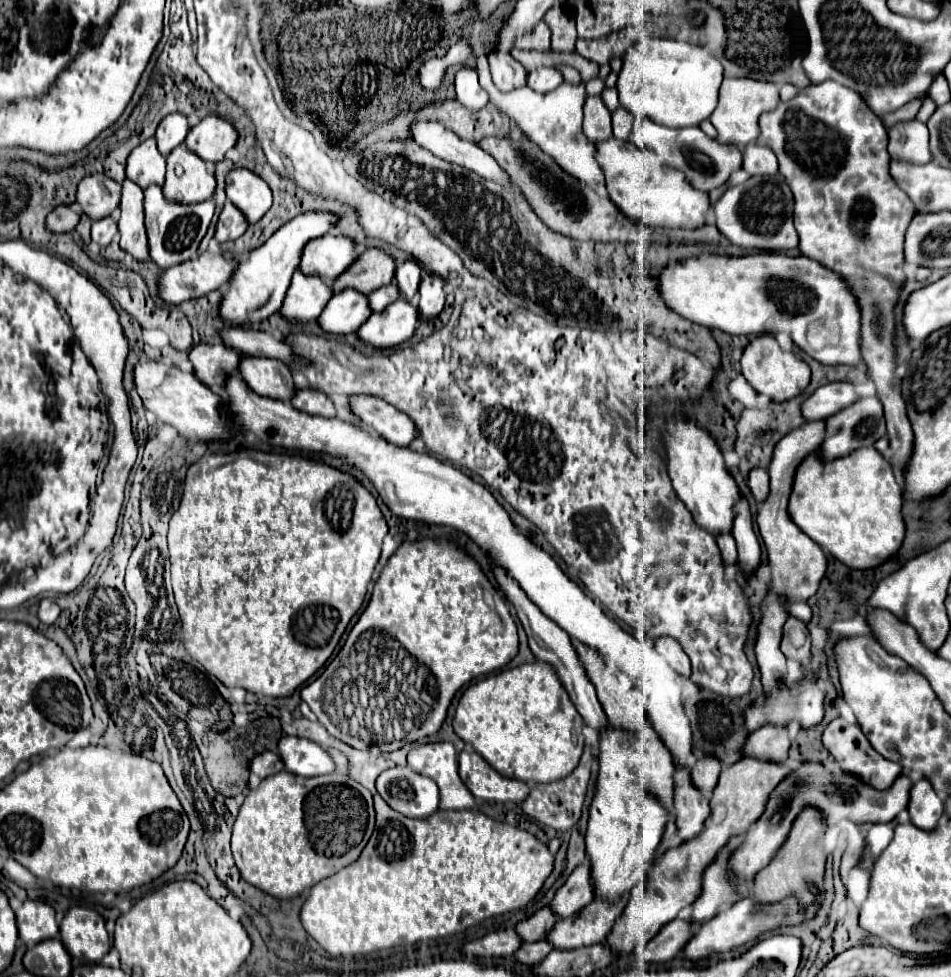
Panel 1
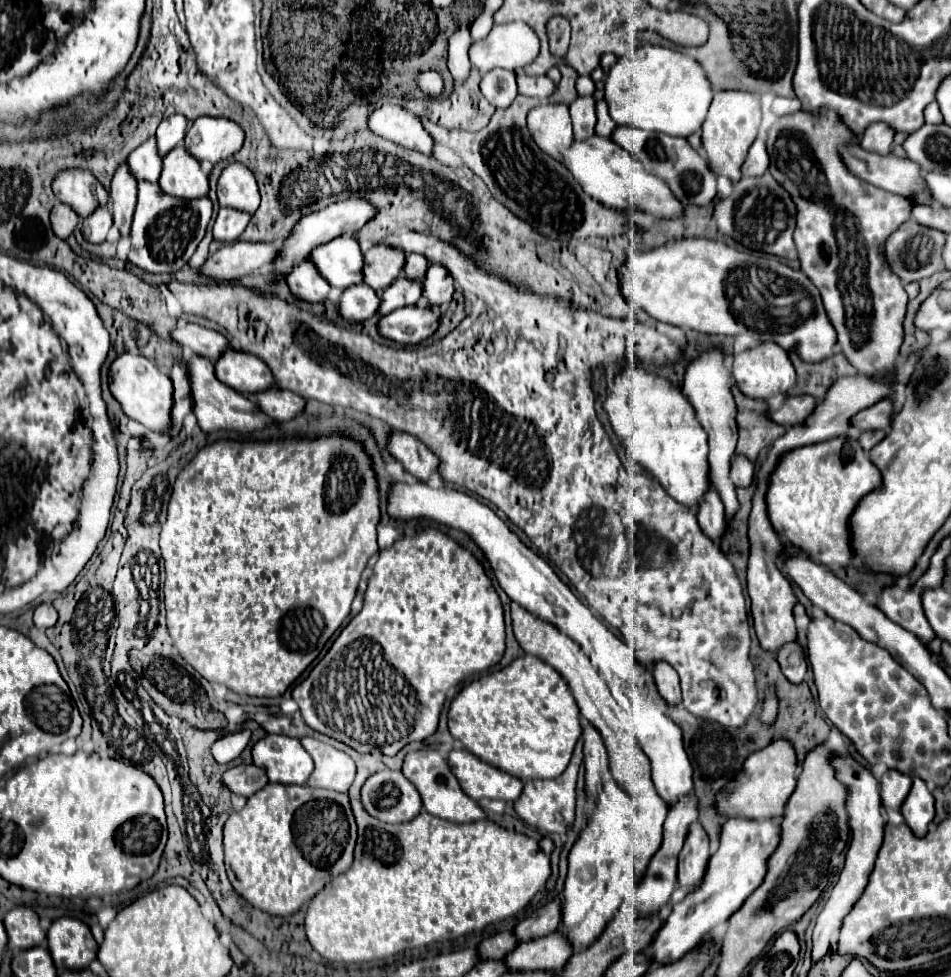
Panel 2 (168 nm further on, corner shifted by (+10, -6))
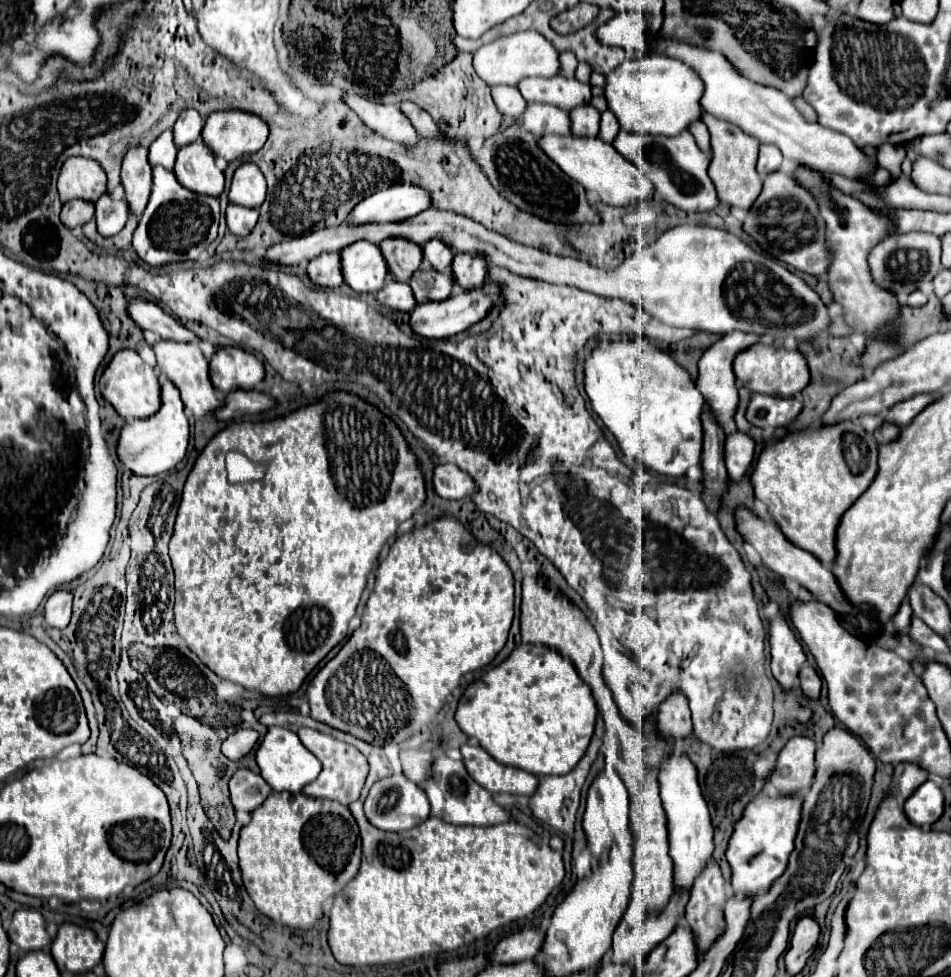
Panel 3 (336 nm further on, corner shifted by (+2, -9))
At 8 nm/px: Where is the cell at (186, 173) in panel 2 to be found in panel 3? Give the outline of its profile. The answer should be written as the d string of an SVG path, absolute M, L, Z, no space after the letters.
M203 139L179 149L175 175L183 187L193 189L199 195L219 197L223 193L225 175L215 165L215 155L203 143Z

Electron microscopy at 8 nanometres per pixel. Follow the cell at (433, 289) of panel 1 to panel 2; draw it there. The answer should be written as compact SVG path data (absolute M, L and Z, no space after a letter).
M433 264L427 270L427 276L423 280L423 298L429 302L431 308L449 304L453 296L453 278L449 276L449 272L439 266Z

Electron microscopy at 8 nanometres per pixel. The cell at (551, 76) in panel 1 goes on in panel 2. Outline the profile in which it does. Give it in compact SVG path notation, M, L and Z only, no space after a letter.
M519 74L517 86L519 86L519 94L539 100L547 100L555 90L555 84L547 76L529 76L529 74Z

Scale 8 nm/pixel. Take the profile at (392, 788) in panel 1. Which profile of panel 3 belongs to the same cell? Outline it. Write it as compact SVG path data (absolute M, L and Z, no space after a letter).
M391 775L377 781L365 799L365 817L371 825L383 831L405 831L429 817L429 799L421 787L409 781L405 775Z

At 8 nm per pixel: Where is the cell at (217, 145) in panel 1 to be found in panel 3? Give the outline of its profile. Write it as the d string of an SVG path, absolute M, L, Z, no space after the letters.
M247 111L211 113L203 127L203 141L209 149L227 161L259 151L269 137L269 127L261 117Z

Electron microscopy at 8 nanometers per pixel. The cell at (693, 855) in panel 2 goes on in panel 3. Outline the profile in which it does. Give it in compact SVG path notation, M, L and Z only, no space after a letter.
M711 861L703 869L703 873L695 879L693 889L691 889L691 897L685 907L685 923L691 927L691 931L695 935L697 959L701 959L709 951L709 947L717 941L717 937L721 937L721 933L725 931L725 915L723 915L725 901L727 901L727 889L725 889L723 875L719 871L719 865L715 861Z

